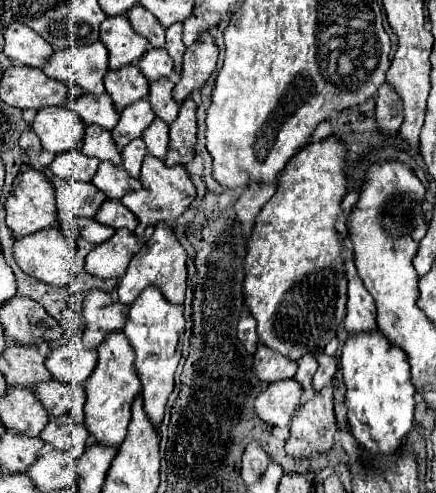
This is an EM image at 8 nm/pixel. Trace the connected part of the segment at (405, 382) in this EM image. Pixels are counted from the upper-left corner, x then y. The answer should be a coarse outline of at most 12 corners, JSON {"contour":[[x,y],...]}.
{"contour":[[379,329],[339,359],[351,435],[391,455],[413,429],[405,353]]}

